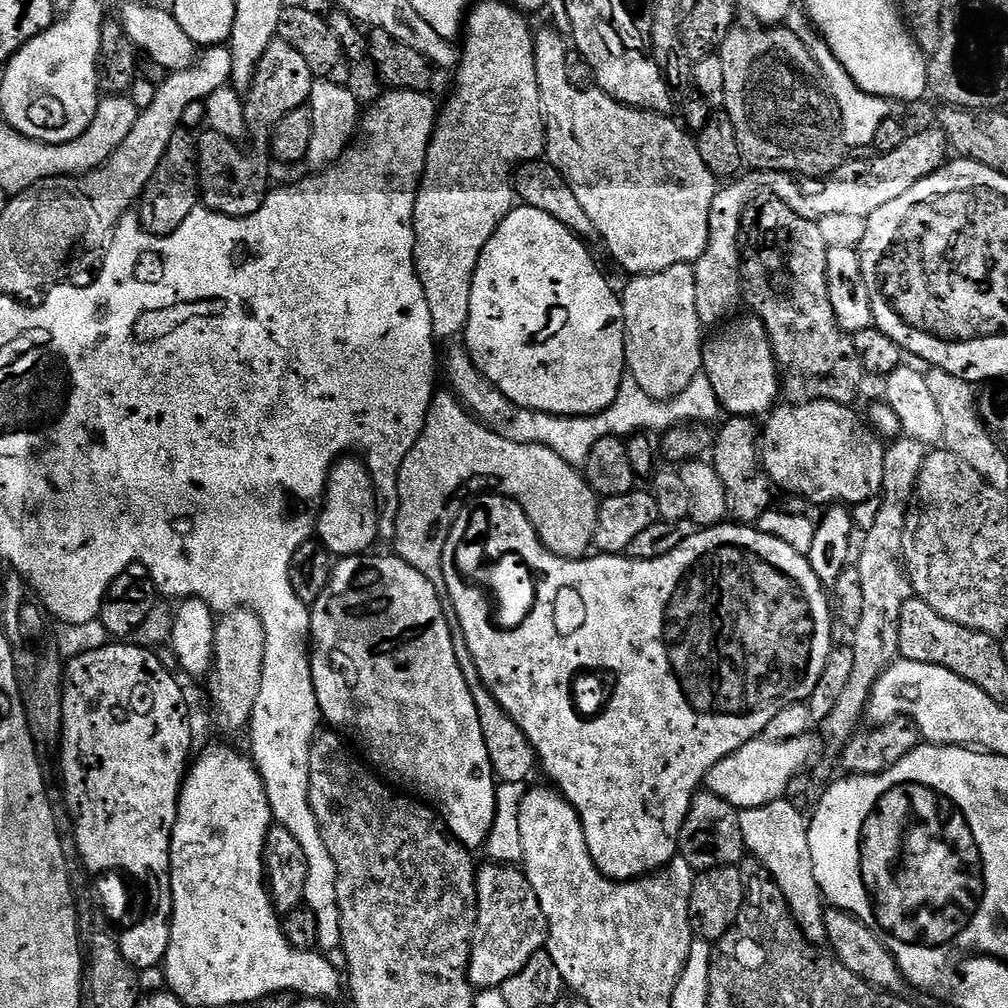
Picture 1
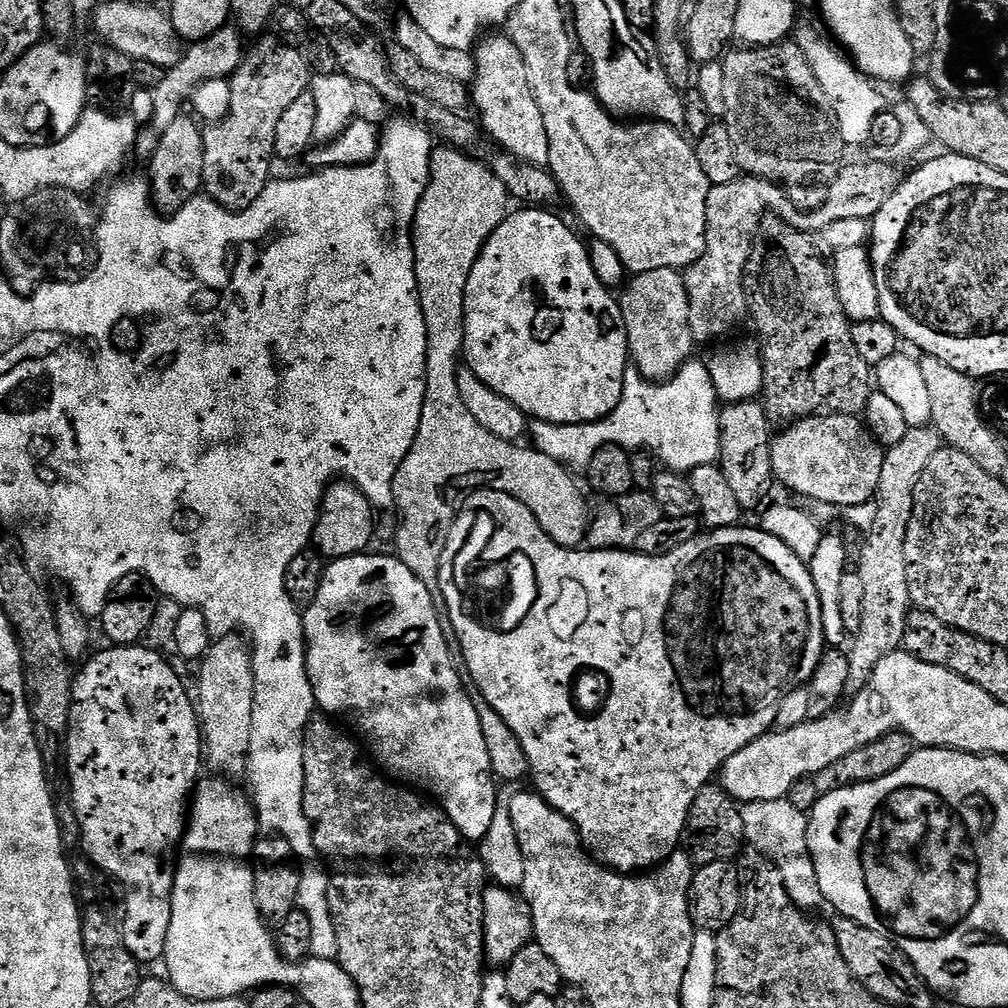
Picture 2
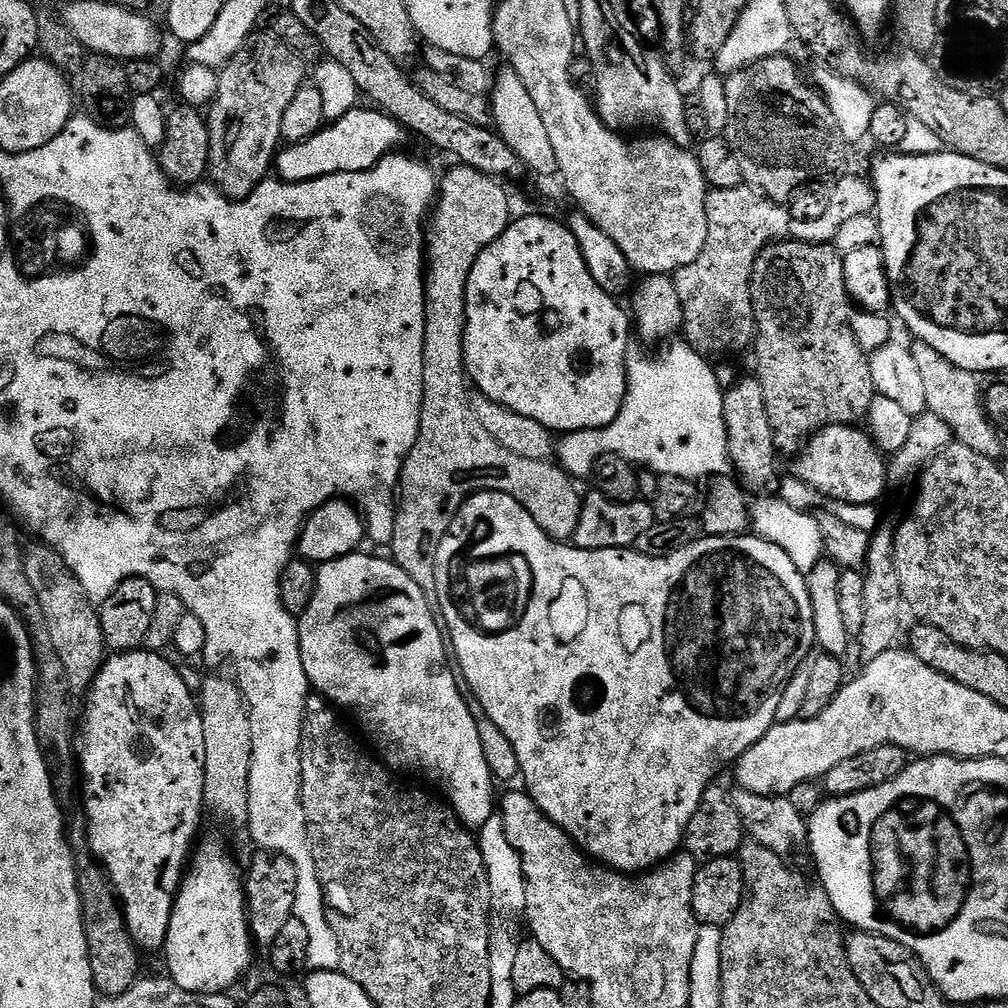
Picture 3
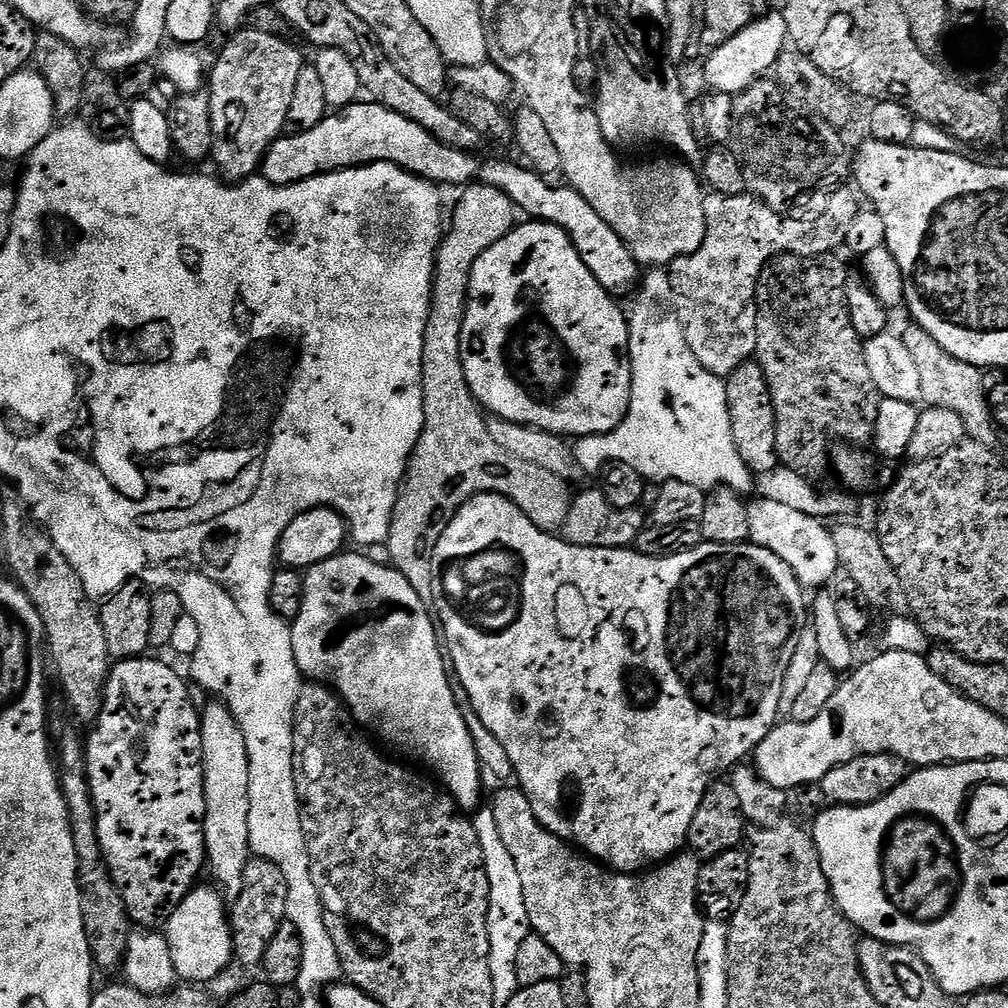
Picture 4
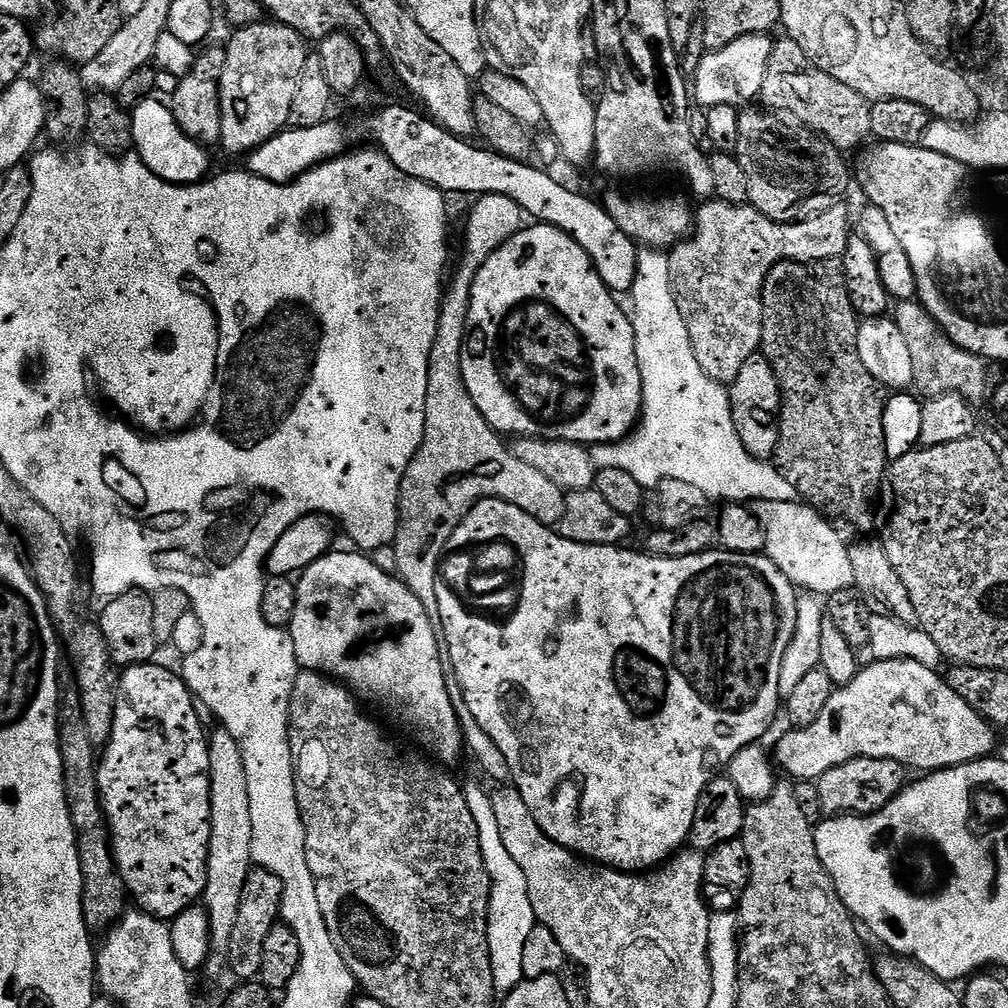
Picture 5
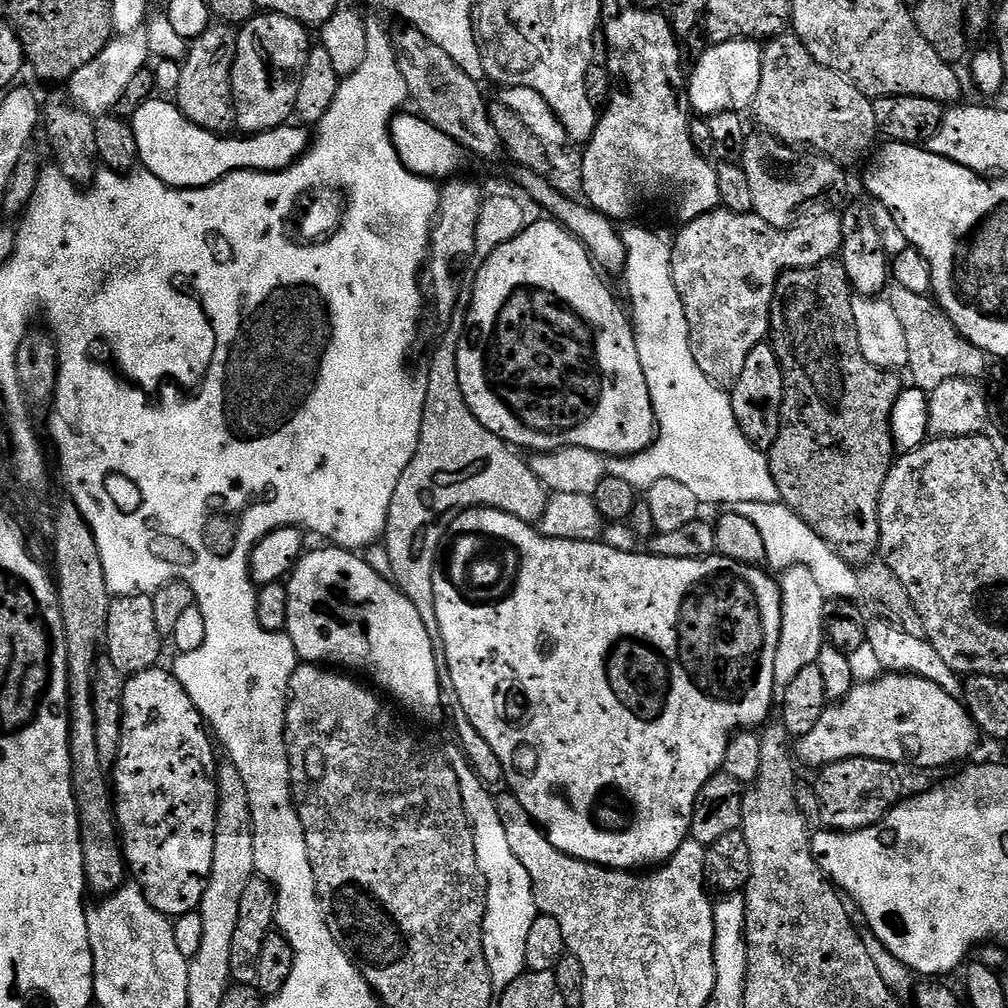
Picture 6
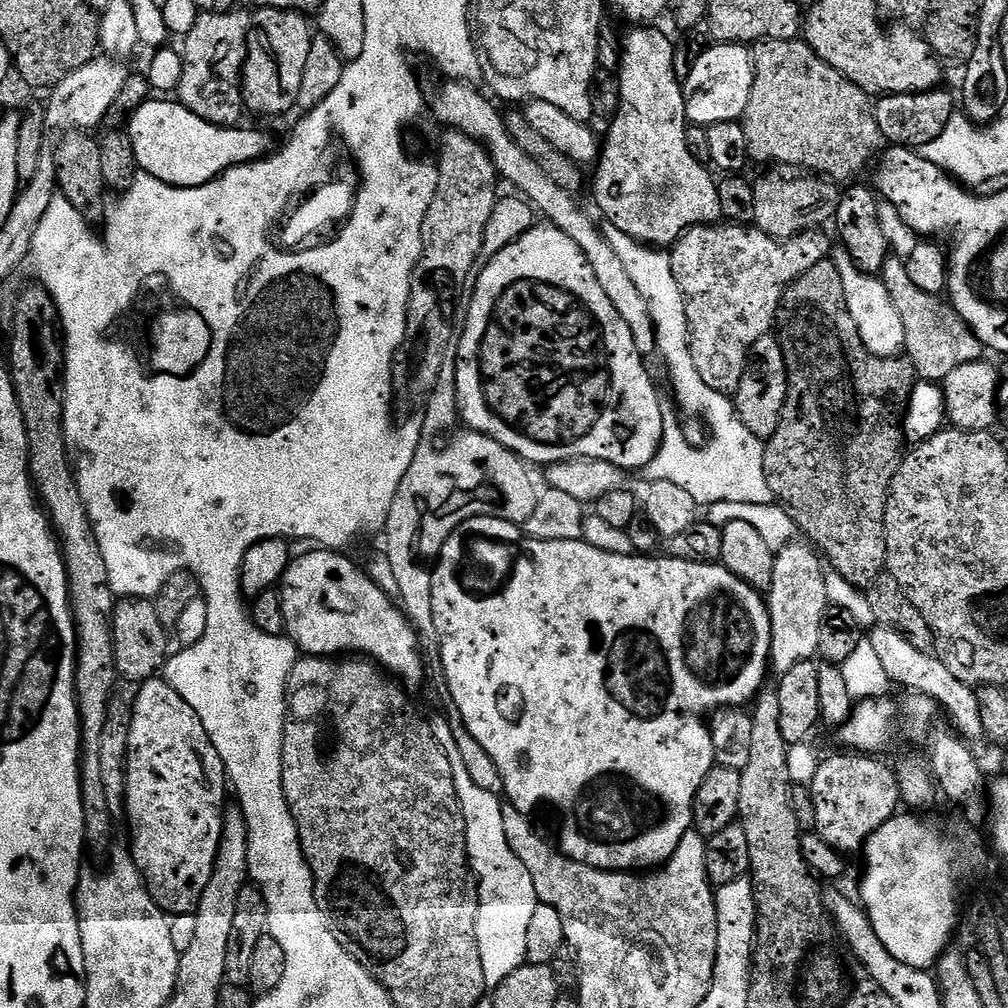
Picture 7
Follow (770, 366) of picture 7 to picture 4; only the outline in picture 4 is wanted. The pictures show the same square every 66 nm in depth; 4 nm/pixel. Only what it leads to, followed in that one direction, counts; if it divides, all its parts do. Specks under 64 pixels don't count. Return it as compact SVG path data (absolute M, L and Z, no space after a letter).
M755 359L747 360L734 374L727 377L726 398L730 410L730 426L734 434L734 446L742 454L742 462L753 474L773 472L778 467L776 459L776 415L770 398L770 386L762 366Z

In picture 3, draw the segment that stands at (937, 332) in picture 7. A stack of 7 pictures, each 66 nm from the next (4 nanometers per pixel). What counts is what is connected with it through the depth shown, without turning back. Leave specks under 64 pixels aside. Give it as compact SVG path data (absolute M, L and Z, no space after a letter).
M916 342L911 345L914 362L918 362L918 370L922 373L922 382L926 389L926 402L928 411L938 414L950 426L953 437L959 443L970 446L978 454L986 454L986 458L1000 462L1003 461L1006 446L1000 441L996 427L992 425L984 410L984 394L982 384L979 384L977 373L967 372L954 362L942 358L934 346Z

